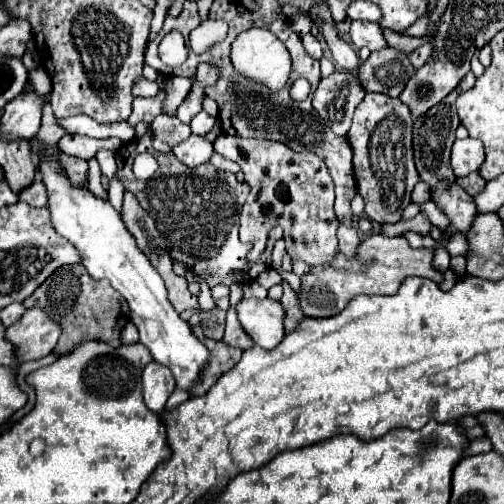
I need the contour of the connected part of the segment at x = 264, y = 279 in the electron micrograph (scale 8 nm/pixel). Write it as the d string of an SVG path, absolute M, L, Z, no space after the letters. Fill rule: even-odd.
M271 268L262 272L256 278L256 281L268 290L274 285L281 284L282 279L281 276L274 269Z

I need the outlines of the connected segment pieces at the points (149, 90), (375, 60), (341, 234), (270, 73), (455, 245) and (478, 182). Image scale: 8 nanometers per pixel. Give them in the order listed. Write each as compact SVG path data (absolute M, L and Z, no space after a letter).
M139 79L137 81L137 85L133 87L133 95L135 97L151 97L151 95L155 95L155 93L159 93L159 85L157 83L149 83L147 79Z
M391 47L373 51L369 59L359 67L359 79L365 91L385 93L391 97L399 97L411 75L413 67L409 59Z
M339 225L337 237L339 237L339 249L341 249L345 255L351 257L351 255L355 253L355 249L357 249L357 243L361 241L357 229L355 229L355 227L347 227L347 225Z
M269 29L243 31L231 47L231 59L241 75L263 83L271 91L279 91L284 87L291 73L290 55L286 55L285 45Z
M455 233L455 235L451 235L449 239L445 239L447 241L447 251L449 251L449 255L451 257L457 257L457 255L465 255L465 251L467 251L467 239L465 239L465 235L463 233Z
M471 173L467 177L461 177L457 179L457 183L469 193L469 195L477 195L483 187L485 187L485 179L479 175L479 173Z

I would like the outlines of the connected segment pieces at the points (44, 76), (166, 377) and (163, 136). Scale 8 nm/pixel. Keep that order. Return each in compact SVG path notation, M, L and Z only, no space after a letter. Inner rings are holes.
M43 67L29 71L28 80L35 92L40 96L46 96L52 91L52 81Z
M151 361L143 369L141 381L143 381L143 399L145 399L145 405L149 407L149 411L153 411L153 413L159 415L165 409L165 403L167 403L169 395L175 389L173 373L169 371L169 367L163 367L157 361Z
M163 113L153 119L151 131L155 137L169 143L171 147L173 147L173 143L181 143L181 139L187 139L191 135L189 125L183 125L179 119L173 119L173 117L163 115Z

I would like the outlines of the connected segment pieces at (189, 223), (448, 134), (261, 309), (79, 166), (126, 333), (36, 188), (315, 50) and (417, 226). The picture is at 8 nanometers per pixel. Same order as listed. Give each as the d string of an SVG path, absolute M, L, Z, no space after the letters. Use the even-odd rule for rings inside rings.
M151 133L141 139L133 139L119 149L117 179L153 217L173 261L179 261L187 269L197 273L201 279L207 281L209 287L215 287L219 283L243 283L243 273L247 267L247 247L239 241L239 213L249 193L247 183L239 183L233 173L215 169L211 163L191 169L177 161L175 155L155 153L151 147ZM139 153L153 153L153 157L159 161L155 177L145 183L137 181L131 171L133 159Z
M469 73L465 75L465 79L453 89L453 93L449 93L441 103L437 103L435 107L431 107L425 115L421 115L421 119L415 121L413 125L413 153L415 153L415 167L419 173L419 179L425 181L429 187L435 187L439 181L443 181L447 187L455 183L455 175L451 169L451 145L455 143L455 129L459 127L459 117L455 111L455 99L469 91L475 83L475 75Z
M241 299L235 305L243 331L263 349L275 349L285 337L283 307L271 299Z
M65 153L59 155L59 161L67 173L67 179L75 185L81 185L87 179L87 161L77 159L77 157L69 157Z
M129 321L127 323L127 327L121 331L121 341L123 341L123 345L133 345L133 343L137 343L139 341L139 335L137 335L137 327Z
M35 179L35 183L29 189L21 191L19 199L29 203L31 207L47 207L47 189L45 189L45 183Z
M310 32L301 37L305 50L314 59L320 60L323 57L323 49L319 41Z
M419 213L413 219L401 219L395 225L381 225L381 233L387 237L395 237L395 235L403 235L407 231L417 231L421 235L429 235L431 231L431 221L427 219L427 215Z

